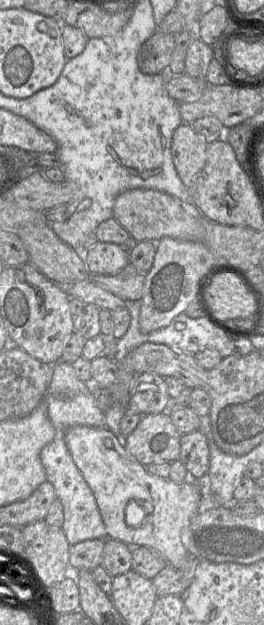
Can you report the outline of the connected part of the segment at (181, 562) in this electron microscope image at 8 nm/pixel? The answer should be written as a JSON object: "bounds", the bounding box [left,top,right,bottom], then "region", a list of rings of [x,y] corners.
{"bounds":[65,426,203,567],"region":[[[72,426],[66,430],[65,442],[71,456],[91,488],[100,510],[109,538],[117,539],[131,547],[147,546],[159,552],[168,564],[184,567],[190,555],[182,542],[182,531],[203,508],[201,483],[190,478],[181,483],[157,477],[147,471],[125,448],[123,439],[105,428]]]}

